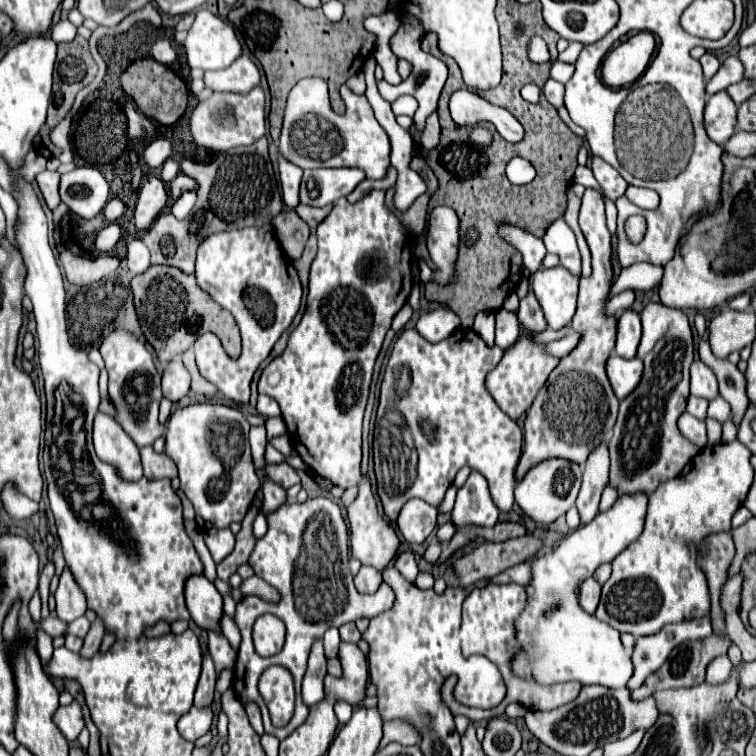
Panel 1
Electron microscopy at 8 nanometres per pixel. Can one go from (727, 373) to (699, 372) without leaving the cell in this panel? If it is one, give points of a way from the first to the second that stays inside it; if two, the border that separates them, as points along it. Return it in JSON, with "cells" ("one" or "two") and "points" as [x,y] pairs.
{"cells":"two","points":[[700,358],[704,363],[707,363],[708,367],[711,367],[712,371],[714,371],[714,373],[716,374],[719,387],[719,396]]}

